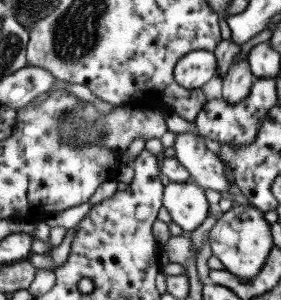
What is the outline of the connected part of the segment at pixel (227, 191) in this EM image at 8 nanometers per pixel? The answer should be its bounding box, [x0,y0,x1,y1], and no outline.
[172,133,239,201]

